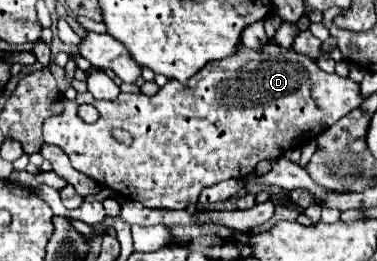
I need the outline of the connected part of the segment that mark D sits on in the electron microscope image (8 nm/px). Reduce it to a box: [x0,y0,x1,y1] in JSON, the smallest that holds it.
[44,43,360,209]

